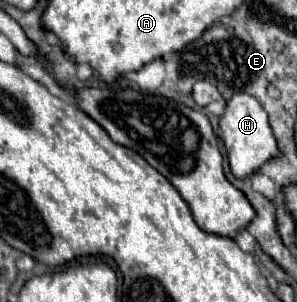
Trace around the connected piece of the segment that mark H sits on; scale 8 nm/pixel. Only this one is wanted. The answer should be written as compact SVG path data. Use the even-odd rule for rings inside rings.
M234 94L226 102L226 112L220 118L220 130L222 130L220 136L222 136L224 148L228 152L228 162L236 178L250 178L260 170L262 164L280 156L276 138L268 124L268 114L260 106L260 102L250 94Z

